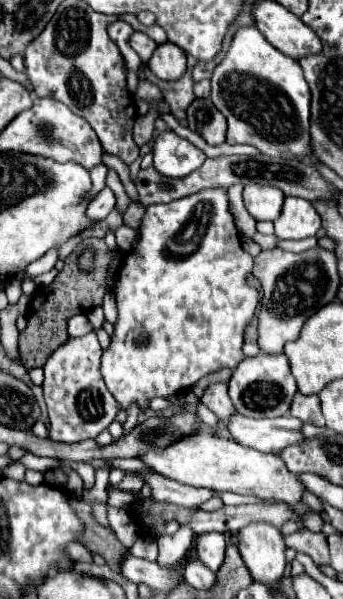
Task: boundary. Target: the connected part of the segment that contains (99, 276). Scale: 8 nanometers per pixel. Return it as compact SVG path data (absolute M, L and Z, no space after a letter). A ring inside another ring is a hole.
M85 239L69 257L73 257L75 263L71 263L71 267L65 267L47 287L37 287L31 299L31 307L29 307L29 323L27 329L21 331L19 335L19 351L21 351L21 359L29 361L29 369L33 367L43 367L47 357L69 339L67 335L67 321L69 317L73 317L75 313L87 313L91 311L91 307L101 305L103 301L103 293L105 293L105 277L107 277L107 265L111 261L111 251L107 249L103 239ZM85 249L93 249L93 271L81 271L77 267L77 259Z

